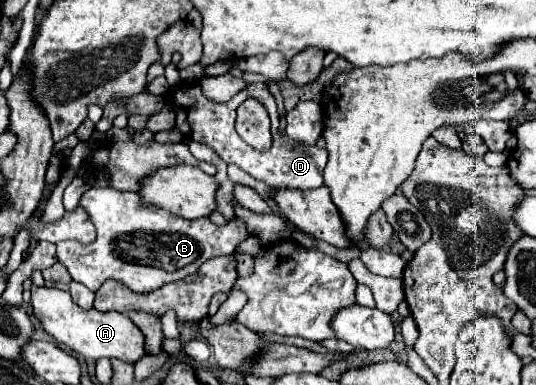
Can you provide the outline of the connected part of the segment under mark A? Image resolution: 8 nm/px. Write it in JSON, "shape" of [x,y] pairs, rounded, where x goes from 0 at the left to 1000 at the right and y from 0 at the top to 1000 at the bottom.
{"shape":[[[60,743],[60,800],[63,821],[78,836],[82,857],[108,883],[108,894],[153,919],[157,930],[220,930],[239,945],[254,945],[269,925],[269,868],[250,847],[250,836],[224,810],[187,810],[187,805],[149,805],[127,758],[108,748],[71,748]]]}

